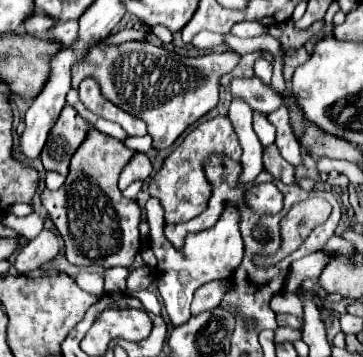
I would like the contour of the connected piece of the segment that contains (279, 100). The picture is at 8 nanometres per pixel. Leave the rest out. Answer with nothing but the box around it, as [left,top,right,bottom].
[232,75,296,113]

